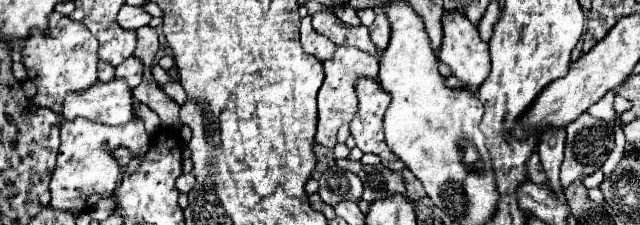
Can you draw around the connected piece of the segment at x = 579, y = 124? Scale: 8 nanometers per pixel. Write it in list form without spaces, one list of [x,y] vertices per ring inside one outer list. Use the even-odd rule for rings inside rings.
[[[584,112],[580,118],[570,122],[566,126],[566,154],[560,168],[562,186],[568,188],[574,180],[584,180],[588,174],[602,168],[612,148],[614,148],[614,124],[604,124],[602,120],[590,116],[588,112]]]

